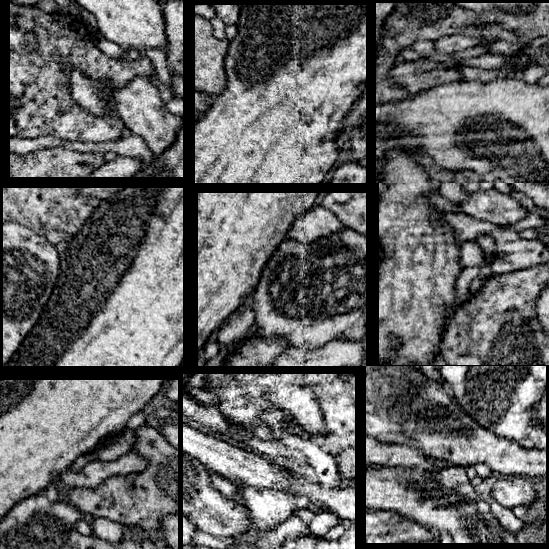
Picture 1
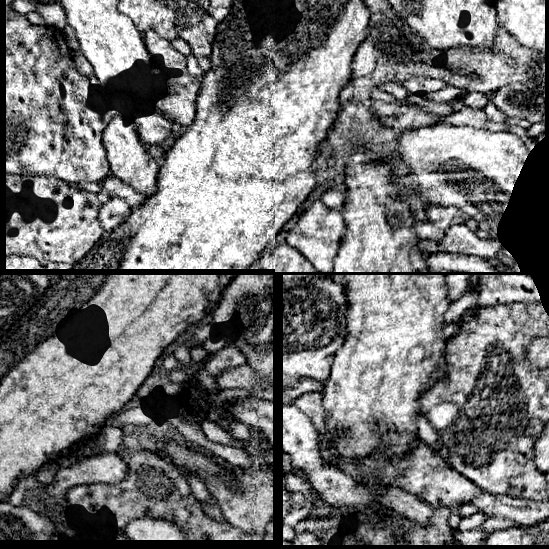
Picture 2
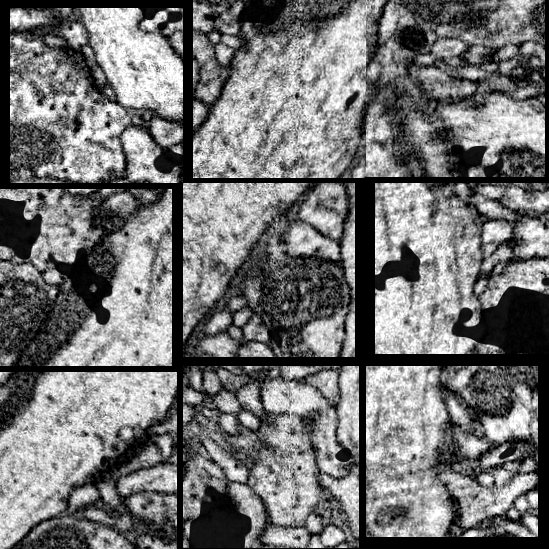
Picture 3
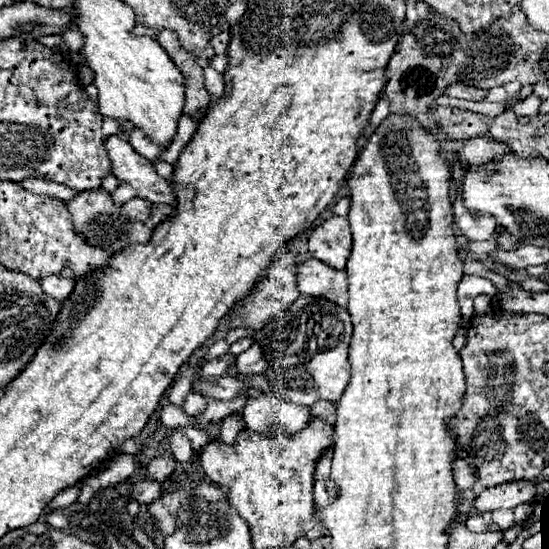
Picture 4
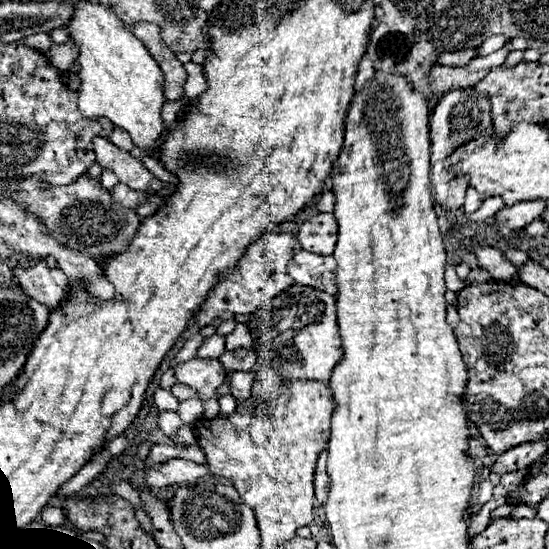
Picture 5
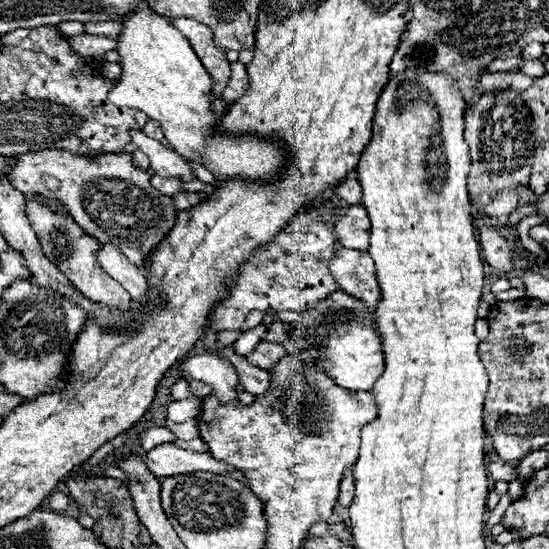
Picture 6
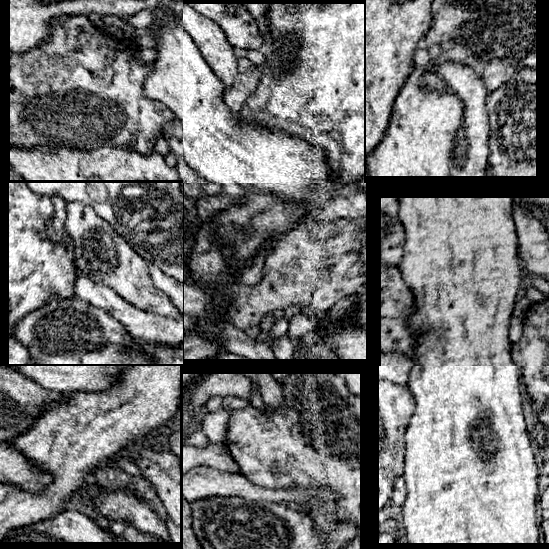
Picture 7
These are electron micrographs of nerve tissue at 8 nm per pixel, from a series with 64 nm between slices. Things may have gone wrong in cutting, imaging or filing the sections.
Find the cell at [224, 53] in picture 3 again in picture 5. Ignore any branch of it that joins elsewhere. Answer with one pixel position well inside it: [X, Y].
[195, 86]

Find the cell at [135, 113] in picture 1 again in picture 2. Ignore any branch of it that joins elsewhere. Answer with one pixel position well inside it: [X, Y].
[129, 159]

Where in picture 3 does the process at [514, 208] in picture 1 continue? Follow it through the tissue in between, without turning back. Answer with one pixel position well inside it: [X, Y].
[528, 202]

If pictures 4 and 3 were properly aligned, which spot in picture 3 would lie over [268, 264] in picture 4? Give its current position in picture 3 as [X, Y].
[263, 230]

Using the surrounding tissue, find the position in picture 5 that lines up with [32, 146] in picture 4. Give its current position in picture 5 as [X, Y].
[14, 145]

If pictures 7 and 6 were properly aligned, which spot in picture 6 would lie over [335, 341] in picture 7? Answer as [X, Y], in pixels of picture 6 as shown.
[326, 345]

